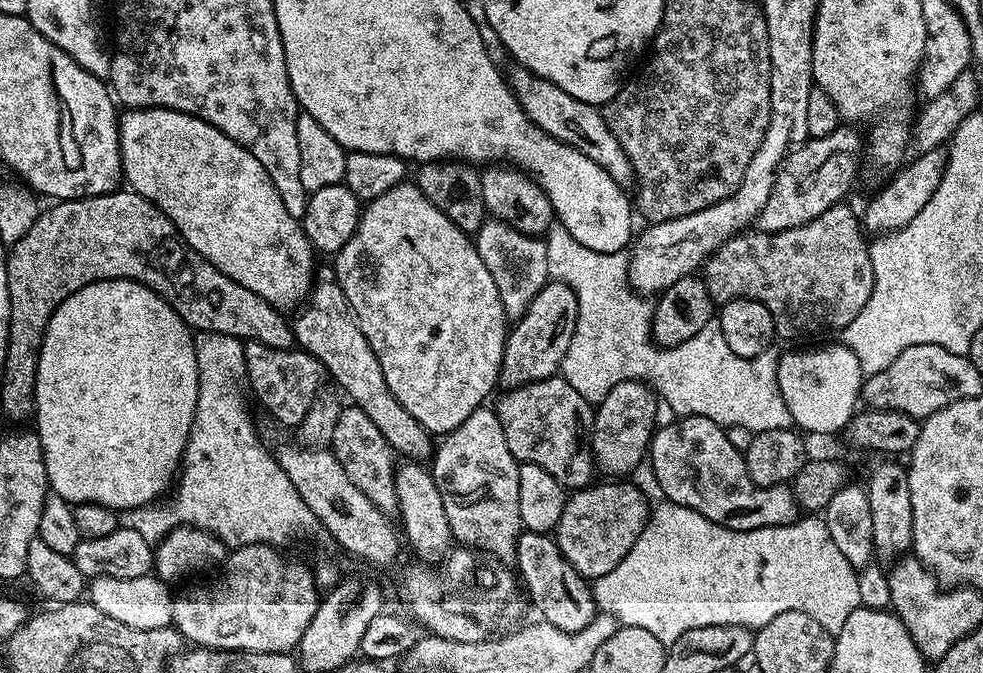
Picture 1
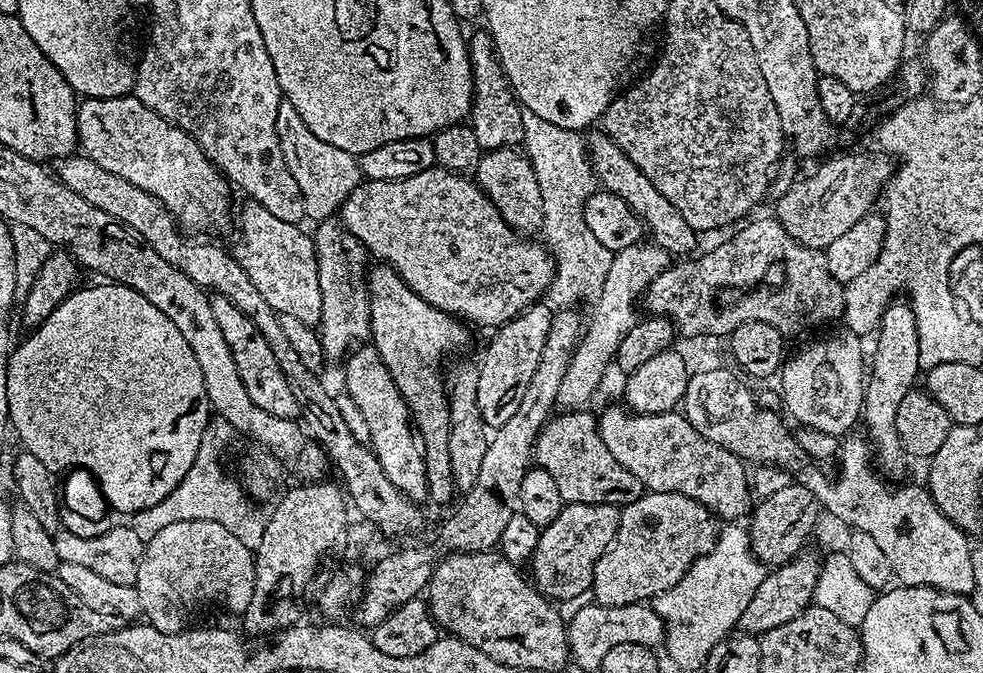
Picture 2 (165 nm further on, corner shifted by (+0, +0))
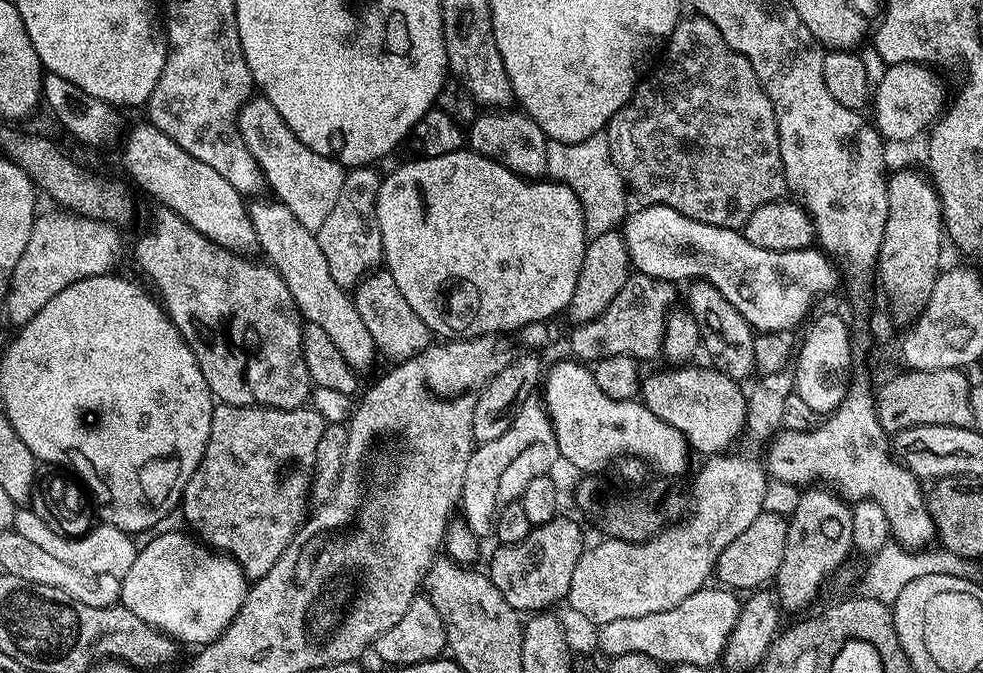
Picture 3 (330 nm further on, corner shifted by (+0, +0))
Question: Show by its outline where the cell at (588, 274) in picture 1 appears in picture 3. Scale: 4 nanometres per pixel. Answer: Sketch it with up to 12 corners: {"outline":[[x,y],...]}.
{"outline":[[607,135],[549,143],[547,175],[574,190],[589,237],[630,208]]}

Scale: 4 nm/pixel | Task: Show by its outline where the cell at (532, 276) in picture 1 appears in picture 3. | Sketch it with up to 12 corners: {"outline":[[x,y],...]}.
{"outline":[[484,110],[466,132],[479,156],[525,178],[550,141],[523,110]]}

